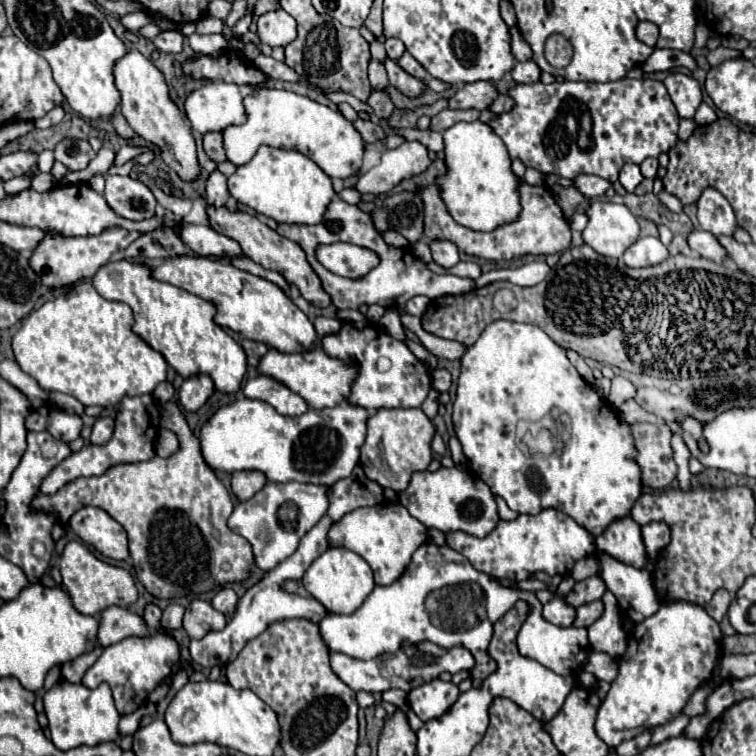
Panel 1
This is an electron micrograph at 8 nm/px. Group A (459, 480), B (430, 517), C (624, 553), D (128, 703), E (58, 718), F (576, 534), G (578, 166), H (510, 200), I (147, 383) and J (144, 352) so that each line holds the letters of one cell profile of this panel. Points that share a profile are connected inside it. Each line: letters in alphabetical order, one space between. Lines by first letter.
A B
C
D
E
F
G
H
I J

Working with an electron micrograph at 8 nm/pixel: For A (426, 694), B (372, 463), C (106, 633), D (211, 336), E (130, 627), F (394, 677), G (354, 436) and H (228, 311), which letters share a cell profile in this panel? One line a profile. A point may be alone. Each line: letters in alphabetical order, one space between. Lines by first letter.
A
B
C E
D
F
G
H

